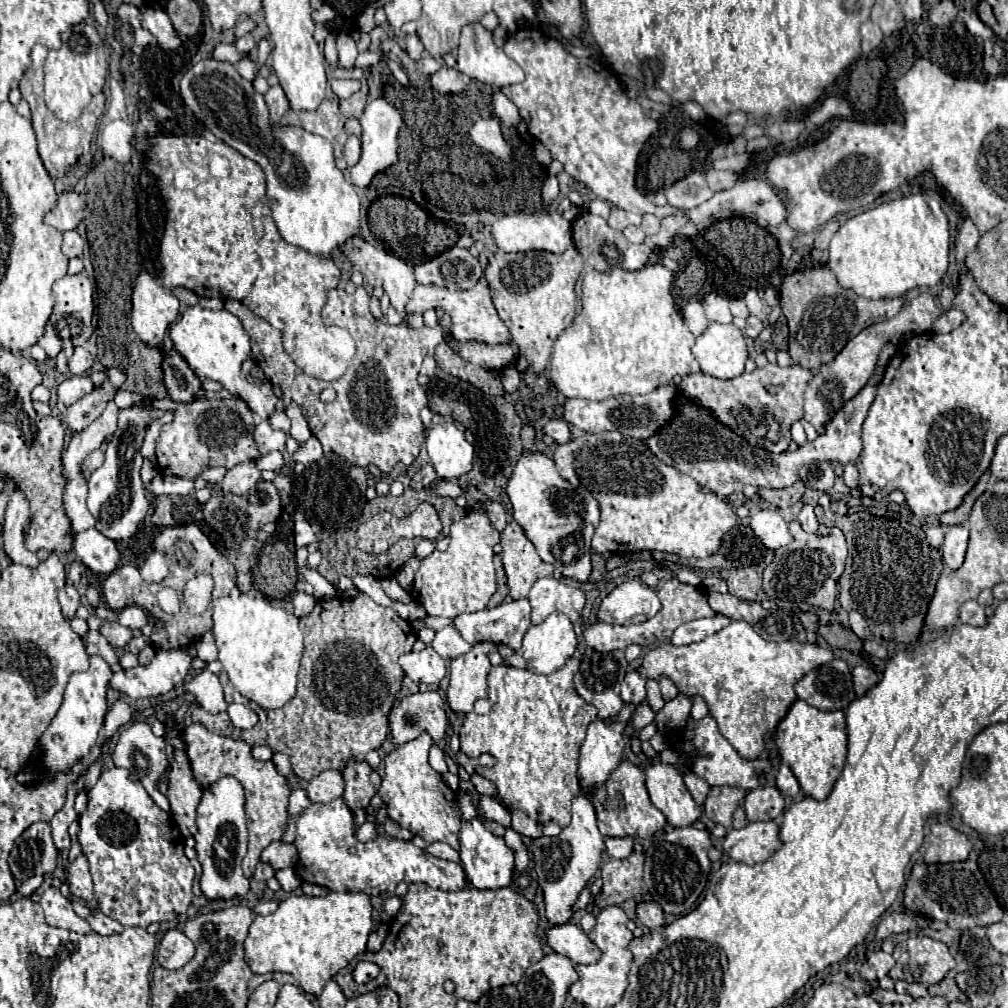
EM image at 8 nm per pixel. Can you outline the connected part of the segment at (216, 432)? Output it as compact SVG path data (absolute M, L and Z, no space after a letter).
M232 396L234 400L214 398L214 400L192 400L190 404L180 404L176 408L176 418L172 424L164 424L160 438L156 442L156 458L162 474L174 474L184 478L196 478L202 474L204 466L224 466L232 468L244 460L258 458L258 448L254 442L254 418L248 404Z

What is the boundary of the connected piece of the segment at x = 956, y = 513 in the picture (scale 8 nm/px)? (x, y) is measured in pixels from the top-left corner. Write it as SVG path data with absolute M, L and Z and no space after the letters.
M986 472L986 474L980 478L980 484L976 484L976 488L974 488L972 492L968 492L968 496L964 498L964 504L962 504L962 506L956 508L956 510L952 510L952 512L944 512L944 516L940 516L940 522L942 522L942 524L948 524L948 526L952 526L952 524L964 524L964 522L968 520L968 516L970 516L970 510L972 510L976 498L986 490L988 476L990 476L990 472Z

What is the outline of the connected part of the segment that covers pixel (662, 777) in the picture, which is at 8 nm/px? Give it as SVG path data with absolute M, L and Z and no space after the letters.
M680 758L678 766L652 764L646 768L646 788L652 804L666 816L670 826L690 826L702 814L700 806L690 796L678 768L686 768L686 760Z

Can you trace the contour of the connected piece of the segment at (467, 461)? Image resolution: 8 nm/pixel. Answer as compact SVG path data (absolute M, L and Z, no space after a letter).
M442 422L428 430L426 450L430 462L442 480L452 480L468 474L474 462L474 446L464 438L464 432L454 422Z

